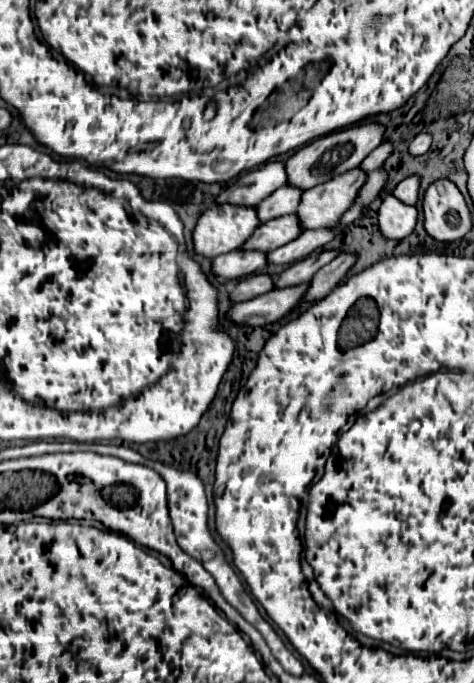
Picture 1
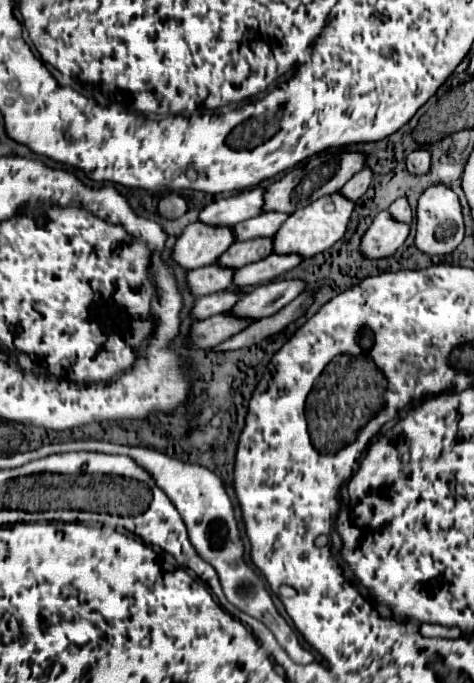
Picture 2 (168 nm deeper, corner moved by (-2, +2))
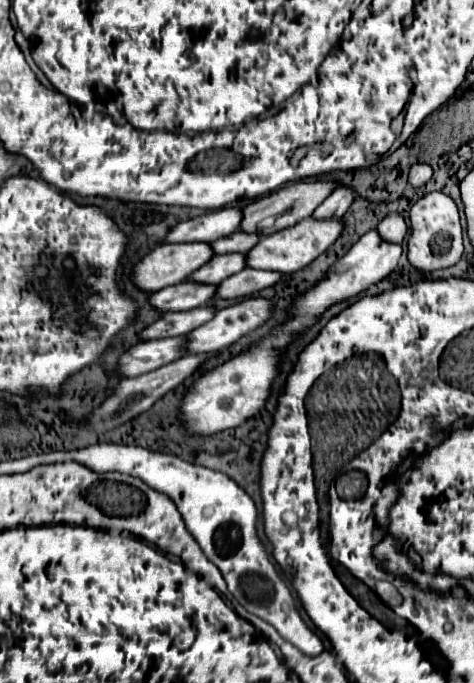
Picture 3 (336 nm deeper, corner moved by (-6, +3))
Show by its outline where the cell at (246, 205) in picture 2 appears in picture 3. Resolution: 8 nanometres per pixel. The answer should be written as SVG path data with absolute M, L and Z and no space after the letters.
M224 207L222 211L210 211L206 215L178 223L164 239L164 243L212 243L238 231L236 207Z

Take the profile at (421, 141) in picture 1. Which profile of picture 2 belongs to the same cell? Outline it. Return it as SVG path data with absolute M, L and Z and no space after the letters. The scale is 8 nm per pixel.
M418 148L406 156L406 166L408 172L412 174L426 174L430 168L430 150Z

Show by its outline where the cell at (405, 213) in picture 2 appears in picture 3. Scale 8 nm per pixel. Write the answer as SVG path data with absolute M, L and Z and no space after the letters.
M388 215L384 217L384 221L380 221L380 225L376 227L380 239L384 239L386 243L402 243L404 235L406 235L406 223L400 215Z

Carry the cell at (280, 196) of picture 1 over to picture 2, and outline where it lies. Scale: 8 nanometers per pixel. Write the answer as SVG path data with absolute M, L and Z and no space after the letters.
M262 212L260 216L254 216L234 226L236 240L252 240L254 236L274 236L286 218L288 214L284 212Z

